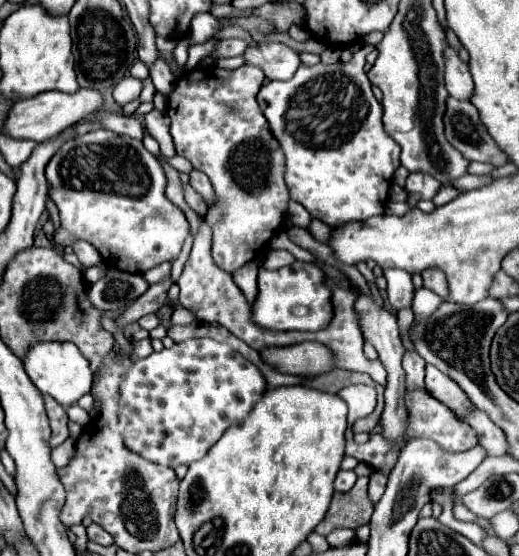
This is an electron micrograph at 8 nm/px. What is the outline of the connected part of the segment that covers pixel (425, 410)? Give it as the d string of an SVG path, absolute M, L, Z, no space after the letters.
M425 389L405 391L405 409L409 409L409 429L405 429L405 441L413 437L429 437L449 451L467 451L479 445L477 433L473 433L473 429L465 421L461 421L445 403L437 401Z

